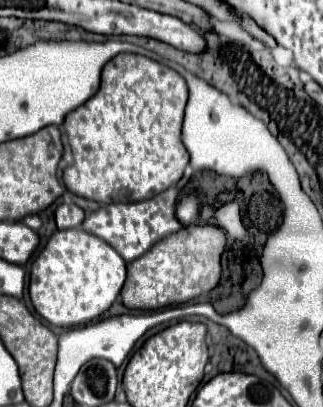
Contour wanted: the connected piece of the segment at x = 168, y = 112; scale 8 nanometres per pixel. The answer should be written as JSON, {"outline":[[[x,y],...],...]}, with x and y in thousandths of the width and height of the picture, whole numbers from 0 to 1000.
{"outline":[[[427,133],[353,138],[322,162],[310,221],[198,295],[211,349],[229,378],[229,403],[198,418],[204,462],[235,482],[310,501],[347,501],[365,491],[452,491],[539,457],[588,398],[582,369],[563,354],[563,290],[576,251],[576,197],[545,172]]]}

